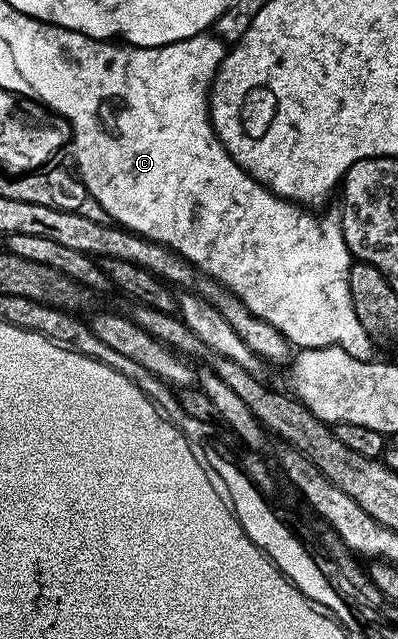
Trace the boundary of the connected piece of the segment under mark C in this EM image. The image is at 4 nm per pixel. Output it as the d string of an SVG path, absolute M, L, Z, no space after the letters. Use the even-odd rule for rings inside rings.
M46 23L46 56L44 64L38 66L32 83L37 92L42 93L54 108L59 109L70 123L70 132L74 136L74 160L77 175L81 177L84 186L90 191L90 196L107 211L115 225L127 228L146 240L155 240L186 259L198 269L199 273L211 276L213 280L223 284L225 288L235 292L264 322L276 326L280 334L284 334L291 345L303 348L343 348L361 360L371 359L375 355L370 333L360 326L360 318L356 318L356 310L352 306L350 293L350 265L352 257L344 242L342 233L342 217L337 211L327 216L313 216L313 211L293 200L283 200L269 192L262 184L256 183L246 171L228 154L228 150L218 140L214 127L210 125L210 110L208 97L210 85L214 82L214 74L222 63L224 55L223 41L217 35L203 34L187 40L177 40L159 48L135 48L125 42L107 42L94 40L71 28L61 28L58 24Z

